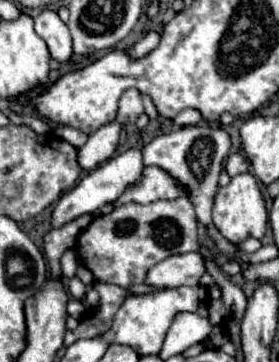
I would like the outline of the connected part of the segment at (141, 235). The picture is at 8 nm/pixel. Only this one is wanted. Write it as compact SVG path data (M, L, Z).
M188 197L154 201L148 205L122 205L108 215L94 217L94 221L80 233L76 243L80 263L92 271L96 281L114 283L120 287L134 283L140 285L152 265L170 255L188 251L200 251L198 221Z

